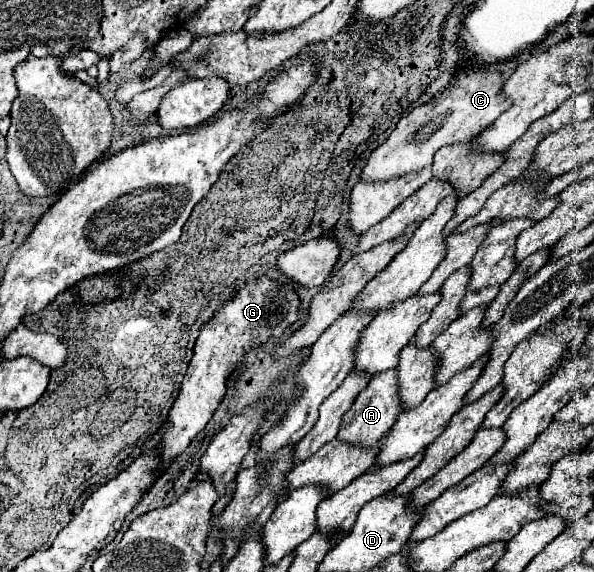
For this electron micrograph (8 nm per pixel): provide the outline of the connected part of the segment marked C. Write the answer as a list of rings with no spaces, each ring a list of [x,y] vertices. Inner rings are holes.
[[[491,70],[469,72],[457,86],[443,90],[433,102],[417,106],[411,114],[397,122],[391,136],[371,152],[367,164],[361,170],[361,182],[387,182],[391,178],[401,178],[403,174],[419,172],[431,166],[433,154],[449,144],[469,142],[479,136],[487,126],[491,126],[511,102],[501,96],[501,74]]]

